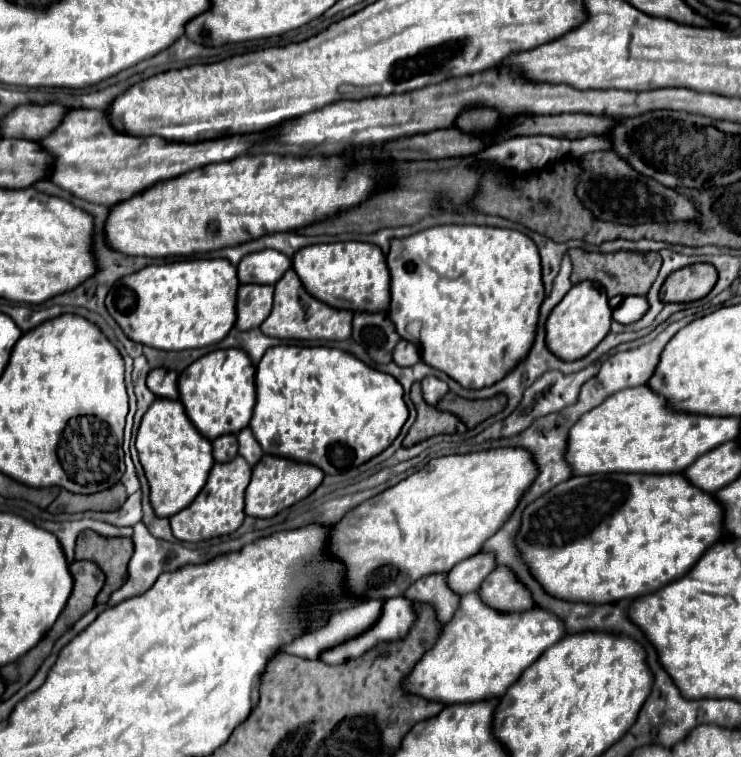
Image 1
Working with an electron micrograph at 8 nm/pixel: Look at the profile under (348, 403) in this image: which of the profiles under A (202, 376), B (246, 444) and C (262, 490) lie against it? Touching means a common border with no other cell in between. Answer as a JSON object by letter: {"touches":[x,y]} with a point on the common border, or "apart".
{"A":{"touches":[256,396]},"B":{"touches":[256,439]},"C":{"touches":[297,460]}}

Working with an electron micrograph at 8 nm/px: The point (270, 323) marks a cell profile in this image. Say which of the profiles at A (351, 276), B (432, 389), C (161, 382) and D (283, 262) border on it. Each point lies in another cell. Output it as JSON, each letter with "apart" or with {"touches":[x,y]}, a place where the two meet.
{"A":{"touches":[316,297]},"B":"apart","C":"apart","D":{"touches":[282,275]}}

